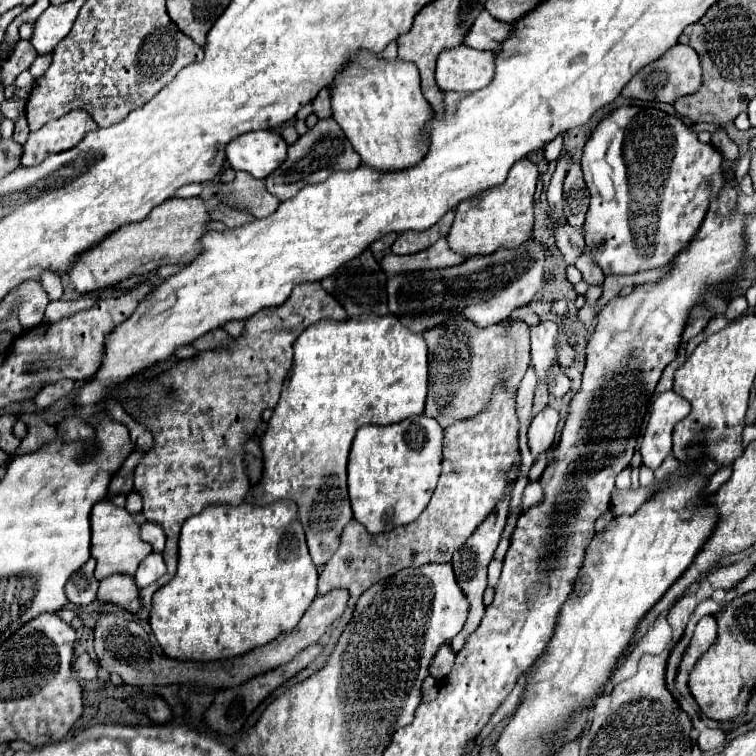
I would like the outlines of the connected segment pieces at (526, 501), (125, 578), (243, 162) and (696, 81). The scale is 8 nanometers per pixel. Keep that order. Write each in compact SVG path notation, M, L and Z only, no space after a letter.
M539 481L535 483L529 483L525 487L525 493L523 493L523 501L521 501L521 511L527 511L529 507L533 507L535 503L539 503L543 499L543 489L539 485Z
M109 575L109 577L105 577L99 583L97 601L123 607L129 613L135 613L141 607L139 589L137 589L133 577L129 577L129 575Z
M271 129L249 131L225 145L225 161L237 169L247 171L257 179L265 179L287 157L287 143Z
M673 45L671 49L667 49L667 53L663 53L663 57L659 57L657 61L645 65L621 91L621 95L625 97L633 97L633 99L643 99L643 101L663 101L663 103L673 103L677 97L695 93L701 85L701 63L699 57L695 53L695 49L691 49L689 45Z

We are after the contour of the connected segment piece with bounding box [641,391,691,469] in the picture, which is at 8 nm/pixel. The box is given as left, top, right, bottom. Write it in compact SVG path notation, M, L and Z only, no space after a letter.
M663 391L655 397L651 417L643 435L641 455L643 465L657 469L671 453L671 431L677 421L687 417L691 405L687 399L673 391Z

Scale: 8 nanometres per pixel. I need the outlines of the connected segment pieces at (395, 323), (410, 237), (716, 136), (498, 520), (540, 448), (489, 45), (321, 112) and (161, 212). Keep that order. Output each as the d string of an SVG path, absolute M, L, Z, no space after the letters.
M383 315L345 321L321 319L297 337L293 353L295 361L283 381L281 399L261 439L265 471L253 495L259 505L281 499L291 499L299 505L299 519L305 527L311 559L317 567L323 567L337 551L341 531L353 517L347 497L347 457L351 441L359 425L393 425L423 413L429 385L428 348L423 335L411 333L395 315Z
M447 211L443 215L443 219L435 227L431 227L427 231L421 231L421 233L417 233L417 231L405 231L405 233L401 233L397 237L397 241L393 243L391 251L397 253L397 255L411 255L411 253L419 253L419 251L427 249L439 237L443 237L443 235L449 233L449 229L453 225L453 217L455 217L455 211Z
M719 127L715 133L711 133L711 145L717 149L717 151L721 151L727 159L737 159L737 145L727 137L727 133L725 133L725 129L723 127Z
M517 459L517 463L513 465L513 469L511 469L511 473L509 473L509 487L507 487L507 491L505 491L505 497L499 501L499 505L493 509L493 513L481 523L481 527L471 535L471 539L453 555L451 565L453 565L453 569L455 569L457 583L459 583L459 587L463 589L463 593L465 593L465 597L467 597L467 601L469 601L469 615L467 615L467 621L465 621L463 629L461 629L461 631L451 639L451 643L449 643L449 647L453 649L453 653L459 653L459 649L463 647L463 643L465 643L465 639L467 639L467 635L477 629L477 625L479 625L479 621L481 621L481 617L483 617L483 613L485 613L483 591L485 591L485 587L487 587L487 565L489 565L489 561L493 559L493 551L495 551L495 547L497 547L497 543L499 543L499 539L501 539L501 533L503 533L503 527L505 527L505 521L507 521L509 491L511 491L511 487L513 487L515 477L517 477L517 467L519 467L519 459Z
M545 407L531 421L531 425L529 425L529 447L531 447L531 453L535 457L545 453L553 445L557 423L559 423L559 411L553 407Z
M487 9L479 13L479 17L473 21L471 29L467 31L467 37L463 37L463 43L473 49L485 49L485 51L497 51L501 47L501 41L511 33L511 25L491 17Z
M321 89L319 95L313 99L313 113L321 119L321 117L331 117L331 105L329 105L329 89Z
M173 197L173 199L167 199L163 205L155 207L147 215L147 219L137 221L137 223L123 225L119 231L113 231L103 241L99 241L95 247L83 251L83 255L79 255L69 265L67 277L73 283L73 289L77 293L91 293L91 291L97 291L97 289L107 289L107 287L111 287L111 285L115 285L115 283L131 277L131 275L145 275L145 273L157 269L159 265L169 265L169 263L185 265L185 263L189 263L199 253L199 237L205 233L205 223L209 221L207 211L211 207L215 207L215 205L219 205L219 201L215 197L209 203L207 201L201 201L197 197L193 197L193 199Z

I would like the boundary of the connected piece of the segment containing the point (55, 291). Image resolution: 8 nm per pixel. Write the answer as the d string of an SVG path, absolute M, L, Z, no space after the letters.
M43 269L41 277L43 277L41 281L43 281L43 287L47 289L49 297L51 297L51 299L59 299L59 297L61 297L61 293L63 293L59 275L55 275L55 273L53 273L53 271L49 271L49 269Z

